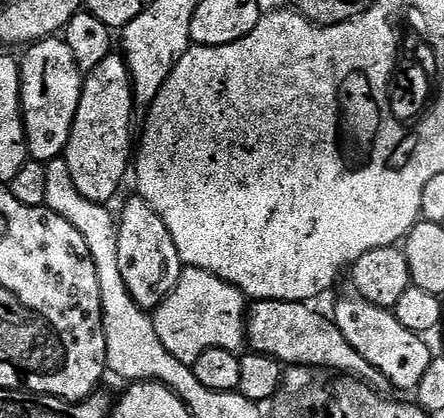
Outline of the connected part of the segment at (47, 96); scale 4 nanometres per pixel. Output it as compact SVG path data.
M64 39L38 40L24 49L21 66L21 113L25 119L25 137L29 155L34 160L48 162L64 153L71 138L75 114L79 110L83 73Z

